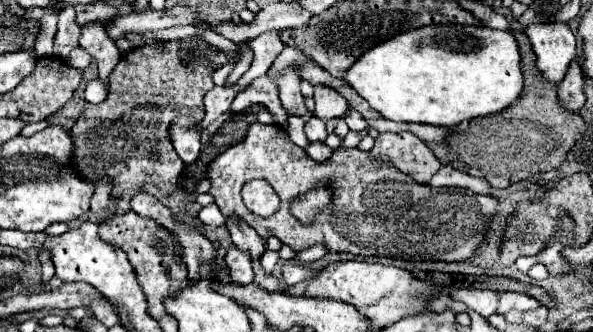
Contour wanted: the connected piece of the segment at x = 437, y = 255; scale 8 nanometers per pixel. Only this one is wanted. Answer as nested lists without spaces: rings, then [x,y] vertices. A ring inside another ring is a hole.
[[[254,122],[248,128],[248,134],[240,144],[230,146],[210,162],[208,178],[212,182],[210,194],[216,198],[224,216],[236,214],[244,218],[260,236],[266,238],[274,234],[294,252],[322,244],[328,254],[352,252],[360,256],[386,256],[412,262],[460,262],[472,258],[480,250],[484,244],[486,220],[494,218],[500,204],[492,196],[474,194],[466,188],[432,188],[418,184],[388,164],[372,162],[368,152],[358,148],[338,148],[330,160],[314,162],[300,146],[290,142],[280,126],[266,126],[260,122]],[[254,178],[268,180],[282,200],[272,218],[252,214],[242,202],[242,186]],[[316,182],[332,182],[336,198],[332,198],[332,208],[324,210],[312,226],[302,226],[290,214],[288,202],[296,194],[304,194],[304,190],[316,186]]]

